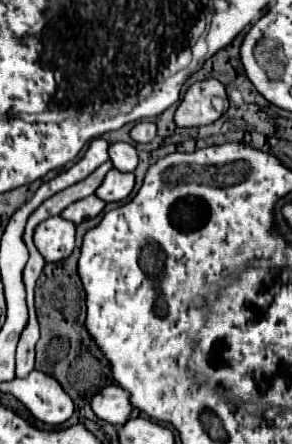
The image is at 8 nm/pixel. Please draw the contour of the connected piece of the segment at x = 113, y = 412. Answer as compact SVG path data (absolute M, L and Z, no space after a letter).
M117 385L103 387L99 393L91 397L89 403L91 403L91 411L99 419L117 427L131 417L131 409L133 409L129 403L129 393Z

